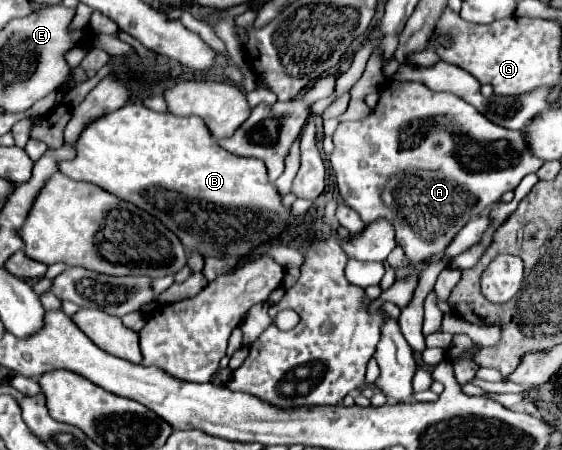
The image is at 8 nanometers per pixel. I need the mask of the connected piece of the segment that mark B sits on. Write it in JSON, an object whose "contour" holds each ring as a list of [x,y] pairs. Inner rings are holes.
{"contour":[[[141,102],[127,104],[99,120],[91,120],[75,140],[73,148],[77,152],[75,158],[61,160],[59,172],[71,180],[91,182],[157,216],[179,236],[189,252],[199,252],[205,258],[203,274],[207,280],[215,280],[219,274],[233,270],[239,258],[249,256],[255,246],[279,236],[281,230],[295,222],[289,208],[283,208],[275,184],[267,180],[265,164],[257,158],[239,158],[223,150],[209,134],[205,122],[197,116],[179,118],[171,112],[153,112]]]}

